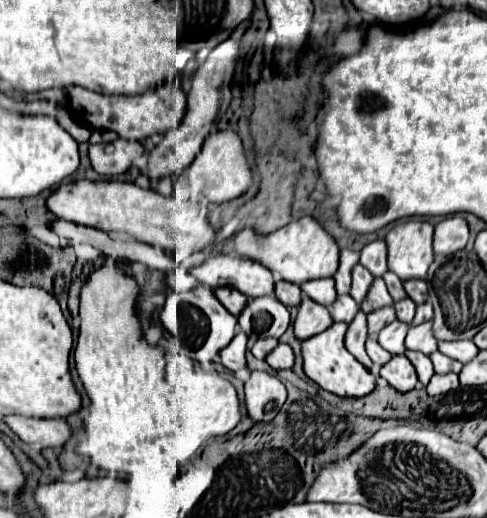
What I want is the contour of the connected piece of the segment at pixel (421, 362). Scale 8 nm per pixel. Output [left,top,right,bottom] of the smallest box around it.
[404,351,434,385]

